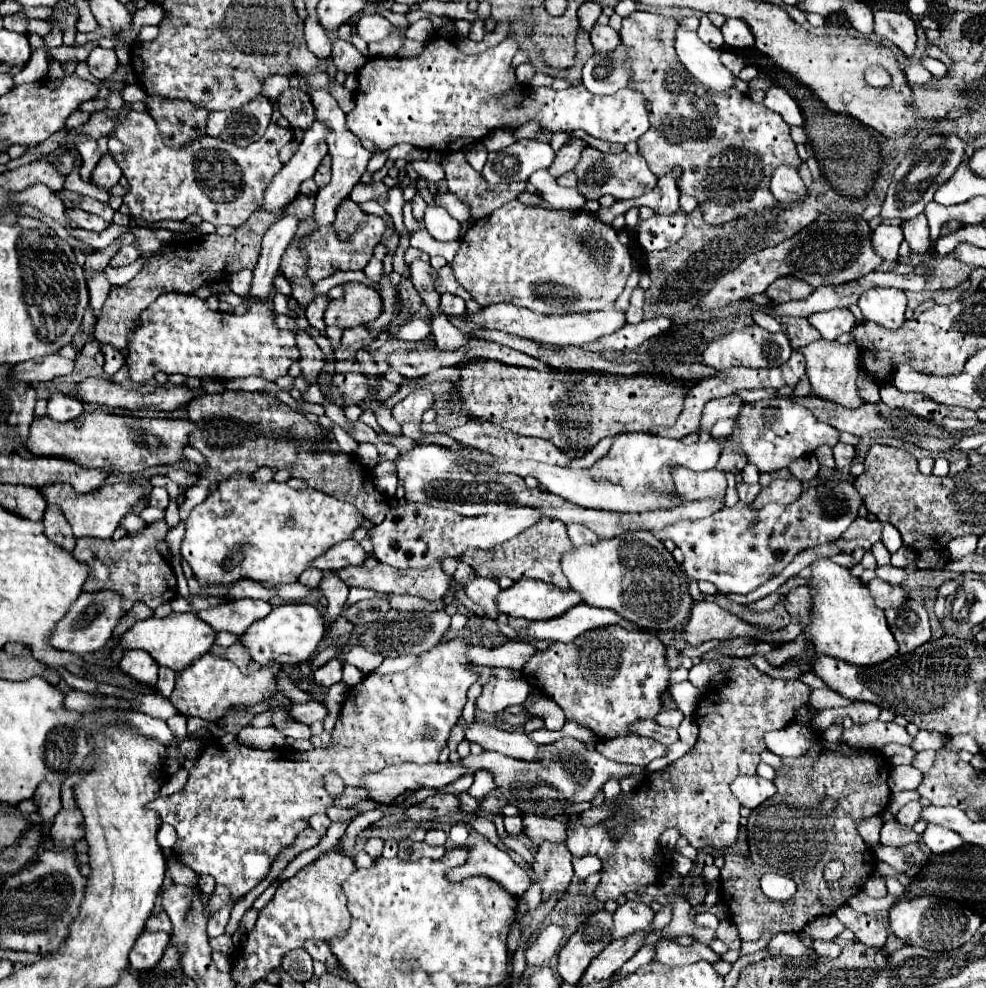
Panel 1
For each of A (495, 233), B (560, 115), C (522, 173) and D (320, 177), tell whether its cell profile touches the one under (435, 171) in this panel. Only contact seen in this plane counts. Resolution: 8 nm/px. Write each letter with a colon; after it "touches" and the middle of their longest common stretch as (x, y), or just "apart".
A: apart
B: touches (436, 152)
C: apart
D: apart

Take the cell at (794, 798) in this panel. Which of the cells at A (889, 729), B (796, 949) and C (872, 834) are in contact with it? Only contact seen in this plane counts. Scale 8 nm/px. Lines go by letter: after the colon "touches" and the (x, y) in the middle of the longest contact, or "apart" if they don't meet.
A: touches (860, 748)
B: touches (786, 931)
C: touches (858, 831)

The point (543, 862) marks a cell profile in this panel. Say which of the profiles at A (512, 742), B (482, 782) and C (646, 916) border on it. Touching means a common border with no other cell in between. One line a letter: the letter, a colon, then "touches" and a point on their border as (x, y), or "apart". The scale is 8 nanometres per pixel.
A: apart
B: apart
C: apart

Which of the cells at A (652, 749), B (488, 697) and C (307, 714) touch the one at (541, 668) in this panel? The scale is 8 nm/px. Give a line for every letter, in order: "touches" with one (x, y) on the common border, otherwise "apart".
A: touches (616, 737)
B: touches (527, 682)
C: apart

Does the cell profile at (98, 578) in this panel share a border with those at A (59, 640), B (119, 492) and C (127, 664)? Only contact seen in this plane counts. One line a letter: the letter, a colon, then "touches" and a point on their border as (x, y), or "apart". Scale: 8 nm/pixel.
A: touches (112, 590)
B: touches (93, 536)
C: apart

